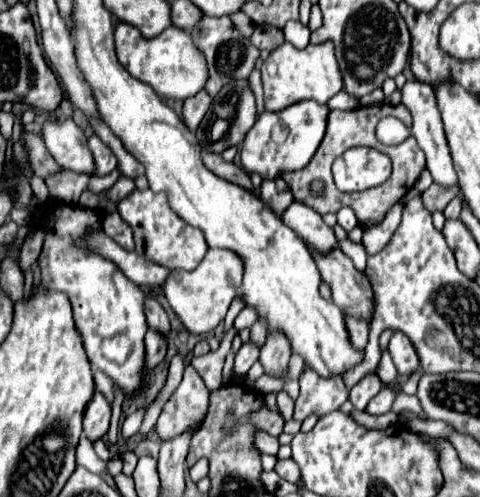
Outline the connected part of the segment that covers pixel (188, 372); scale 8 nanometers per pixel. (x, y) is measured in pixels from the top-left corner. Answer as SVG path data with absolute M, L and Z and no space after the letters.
M189 364L183 372L183 380L177 390L165 402L159 420L157 420L157 434L167 440L179 432L183 432L191 422L199 420L209 402L209 390L203 384L197 370Z

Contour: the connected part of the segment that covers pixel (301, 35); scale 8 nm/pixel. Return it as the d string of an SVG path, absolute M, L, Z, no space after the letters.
M291 20L285 24L283 28L283 34L285 34L285 40L291 42L295 48L305 48L309 44L309 28L303 26L301 22L297 20Z

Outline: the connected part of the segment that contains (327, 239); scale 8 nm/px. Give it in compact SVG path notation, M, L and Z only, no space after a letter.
M293 202L285 212L283 212L283 222L297 232L301 240L309 248L313 248L317 254L329 252L331 248L337 248L337 238L333 228L329 228L323 218L311 210L309 206L301 202Z

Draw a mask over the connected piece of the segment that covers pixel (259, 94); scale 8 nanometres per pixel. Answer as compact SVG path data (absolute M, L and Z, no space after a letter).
M254 70L248 77L248 82L251 90L256 98L256 107L258 115L265 111L264 107L264 92L263 85L261 83L261 71Z

